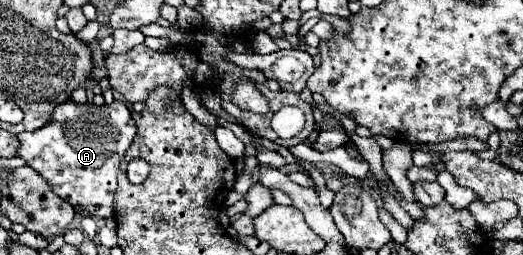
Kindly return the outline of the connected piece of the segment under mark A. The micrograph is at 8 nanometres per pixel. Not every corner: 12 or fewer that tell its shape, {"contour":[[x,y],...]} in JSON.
{"contour":[[123,101],[59,103],[17,157],[69,205],[113,217],[137,125]]}

